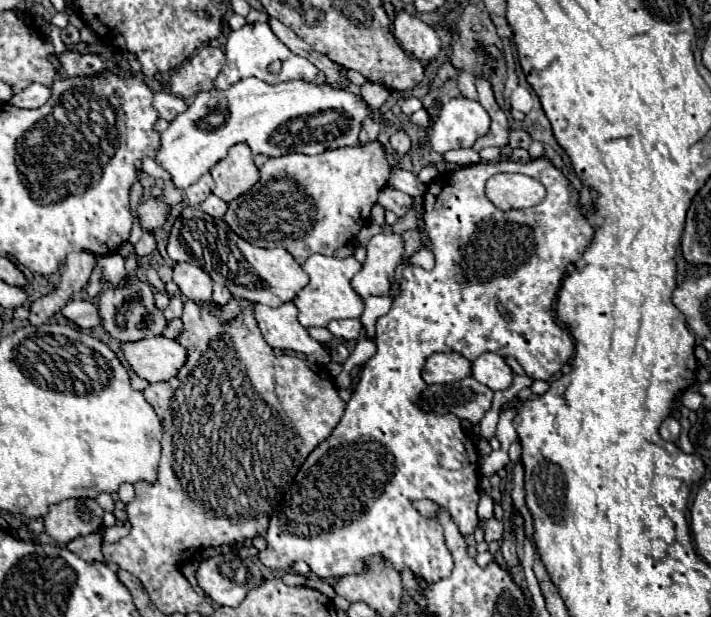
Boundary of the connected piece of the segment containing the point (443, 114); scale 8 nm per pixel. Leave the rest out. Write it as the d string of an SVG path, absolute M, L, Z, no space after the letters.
M452 98L440 108L440 116L428 132L428 141L434 152L446 154L448 150L472 148L488 130L490 116L480 102Z

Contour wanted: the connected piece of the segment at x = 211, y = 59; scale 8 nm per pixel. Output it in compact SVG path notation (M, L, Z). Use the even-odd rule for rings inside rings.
M204 46L168 76L166 86L174 96L180 98L190 98L198 92L208 92L214 88L214 78L224 66L224 60L224 50Z

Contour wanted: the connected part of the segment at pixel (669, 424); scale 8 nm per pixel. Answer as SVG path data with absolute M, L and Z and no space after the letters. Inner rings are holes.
M666 418L660 426L660 436L668 442L678 442L680 440L680 432L682 432L682 426L676 418Z

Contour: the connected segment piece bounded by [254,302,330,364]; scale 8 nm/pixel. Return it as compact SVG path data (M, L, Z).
M292 302L278 308L254 304L254 312L260 332L272 348L302 352L314 364L330 362L330 354L324 350L324 346L312 340L308 330L298 322L298 308Z

